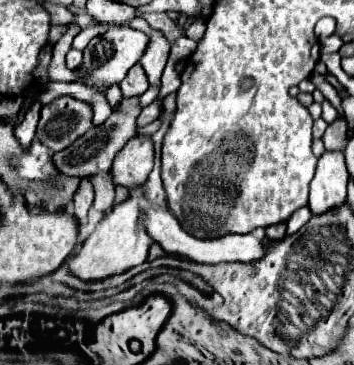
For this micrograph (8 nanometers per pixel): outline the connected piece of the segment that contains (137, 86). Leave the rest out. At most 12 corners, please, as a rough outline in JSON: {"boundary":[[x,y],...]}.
{"boundary":[[137,63],[119,83],[123,97],[143,95],[149,87]]}

